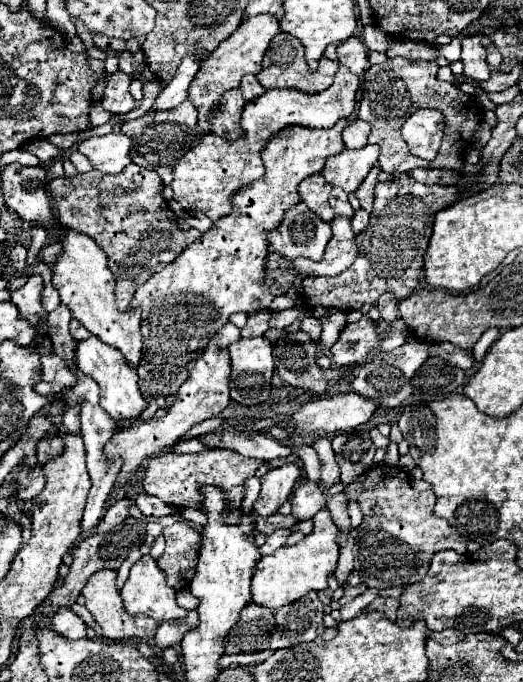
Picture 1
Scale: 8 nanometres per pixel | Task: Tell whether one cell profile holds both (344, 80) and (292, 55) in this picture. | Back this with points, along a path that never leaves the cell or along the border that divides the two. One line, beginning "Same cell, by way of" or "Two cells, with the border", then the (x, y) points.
Two cells, with the border (267, 89), (288, 87), (297, 88), (310, 94), (320, 93), (332, 85), (334, 76), (339, 70), (339, 65)

